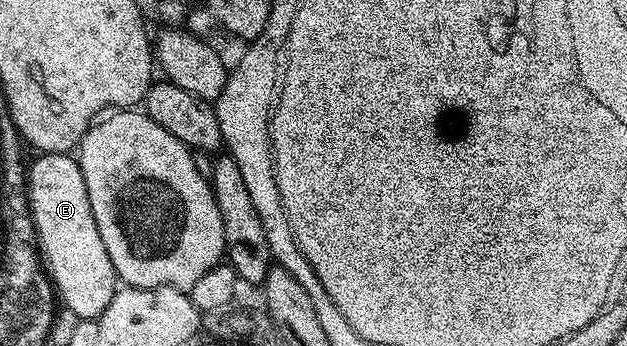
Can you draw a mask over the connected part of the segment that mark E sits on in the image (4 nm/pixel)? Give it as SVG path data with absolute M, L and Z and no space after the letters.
M44 152L36 157L32 164L30 161L27 172L27 198L31 202L31 217L39 239L39 254L43 257L47 275L51 278L62 307L73 310L80 320L98 320L115 296L117 277L109 250L105 250L105 242L101 242L101 234L89 206L89 194L85 190L81 166L74 155L66 152Z

